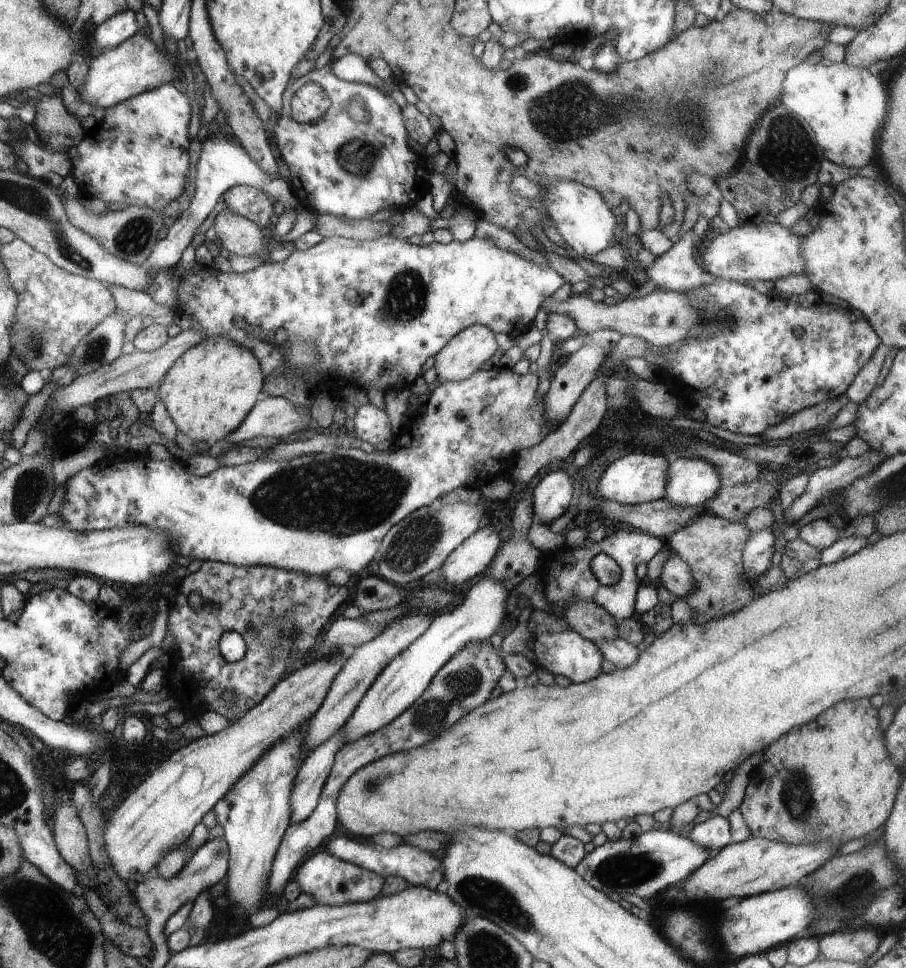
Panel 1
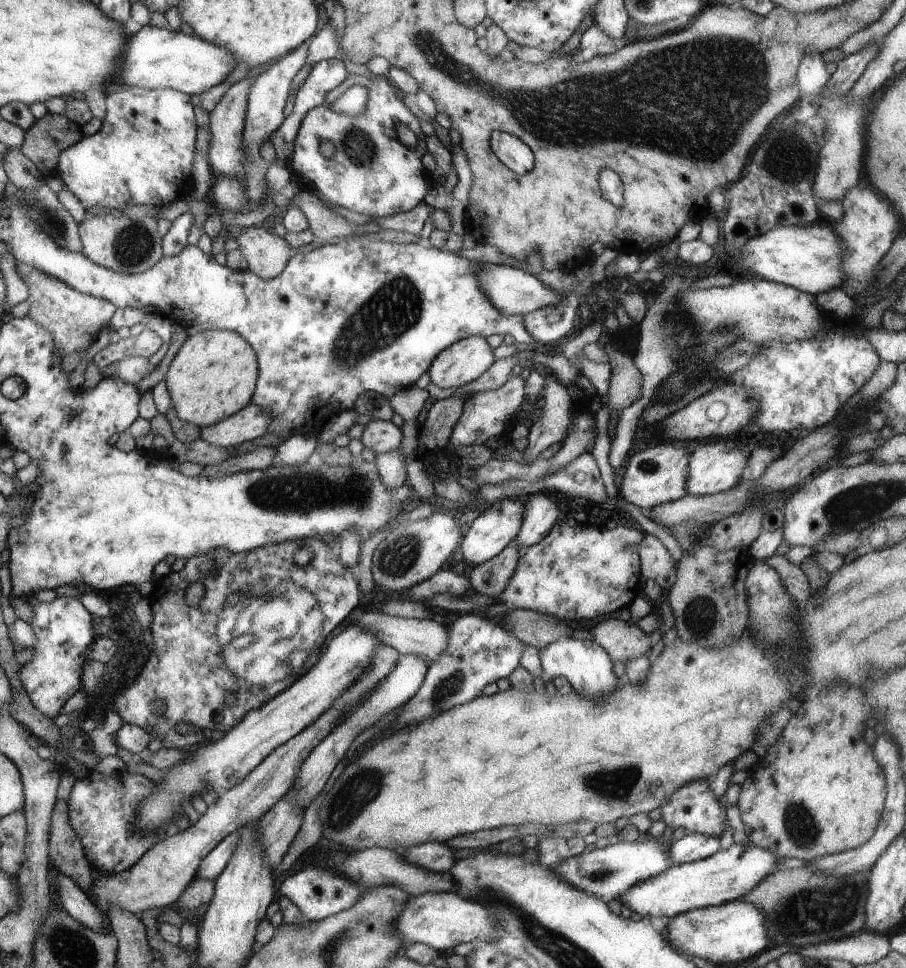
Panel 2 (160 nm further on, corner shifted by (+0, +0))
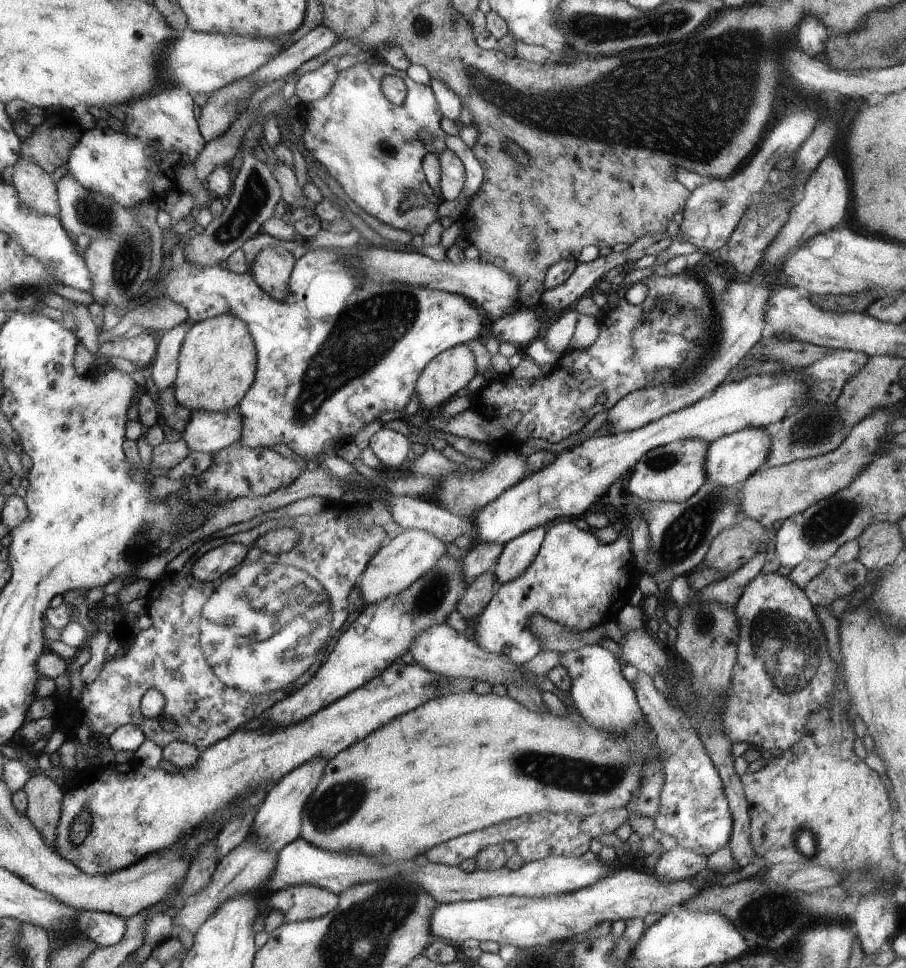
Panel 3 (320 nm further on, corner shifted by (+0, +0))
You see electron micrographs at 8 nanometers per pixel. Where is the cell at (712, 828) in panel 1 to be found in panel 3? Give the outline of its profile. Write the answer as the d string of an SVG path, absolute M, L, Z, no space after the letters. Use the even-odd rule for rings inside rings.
M680 845L666 851L654 866L654 876L661 881L683 881L708 868L707 858Z

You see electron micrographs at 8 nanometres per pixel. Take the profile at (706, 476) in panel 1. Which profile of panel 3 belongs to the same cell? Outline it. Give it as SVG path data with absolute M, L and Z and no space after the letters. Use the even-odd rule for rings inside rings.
M750 427L711 442L705 460L708 482L719 484L721 487L731 487L746 481L768 460L772 437L767 427Z

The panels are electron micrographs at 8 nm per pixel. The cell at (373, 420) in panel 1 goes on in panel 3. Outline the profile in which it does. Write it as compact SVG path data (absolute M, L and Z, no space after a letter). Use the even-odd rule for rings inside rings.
M383 426L370 438L369 446L372 448L376 458L380 460L381 467L390 471L402 467L404 462L406 462L406 458L408 458L408 452L410 452L410 440L406 436L402 436L397 431Z

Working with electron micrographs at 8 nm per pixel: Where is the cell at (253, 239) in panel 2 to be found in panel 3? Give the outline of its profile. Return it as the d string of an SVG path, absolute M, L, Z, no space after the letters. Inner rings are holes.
M268 247L255 256L250 272L272 298L281 301L290 292L294 266L295 259L291 252L282 247Z

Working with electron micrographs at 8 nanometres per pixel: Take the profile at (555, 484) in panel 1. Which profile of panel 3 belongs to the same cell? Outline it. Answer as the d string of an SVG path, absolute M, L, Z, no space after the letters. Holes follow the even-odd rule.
M538 527L506 543L498 562L492 568L495 592L506 583L518 578L532 564L545 537L544 527Z

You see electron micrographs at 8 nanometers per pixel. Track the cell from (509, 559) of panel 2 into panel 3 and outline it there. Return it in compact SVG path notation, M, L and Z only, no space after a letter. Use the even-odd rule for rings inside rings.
M492 570L478 575L469 585L457 604L457 611L467 619L480 616L495 593L495 576Z

